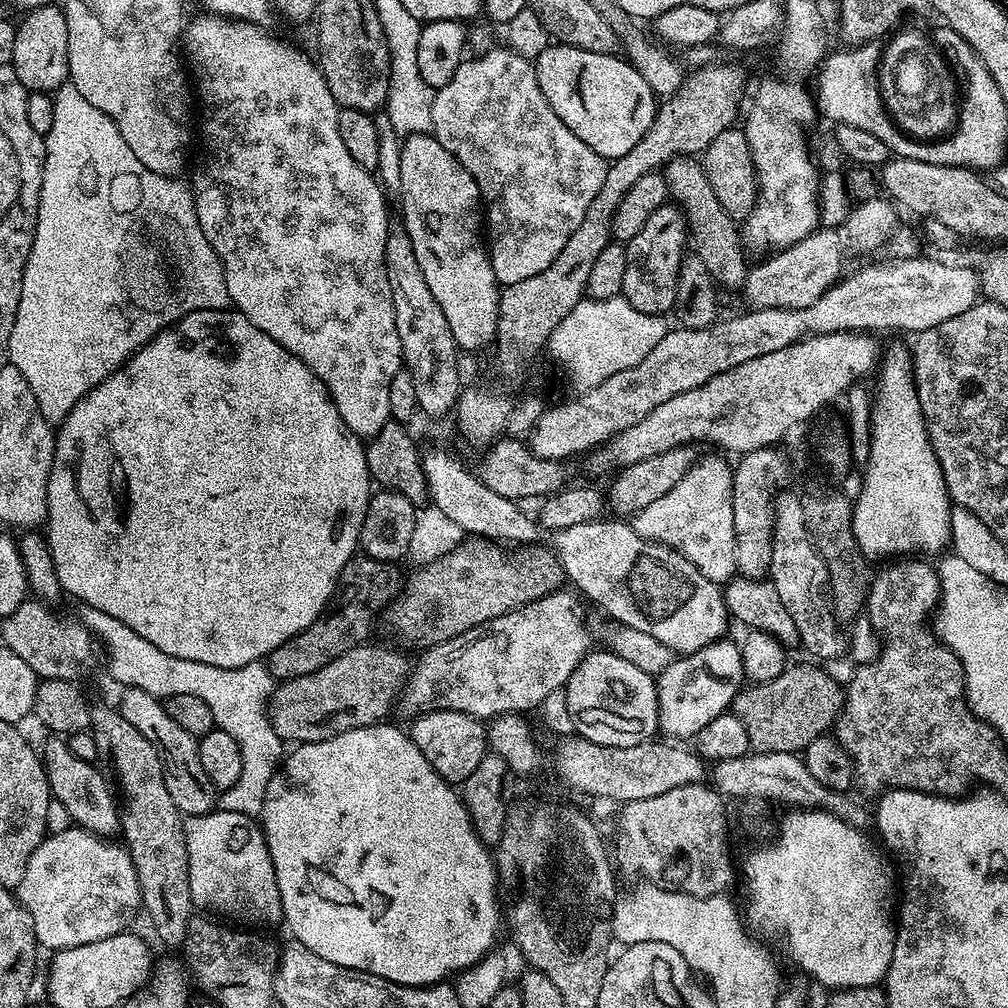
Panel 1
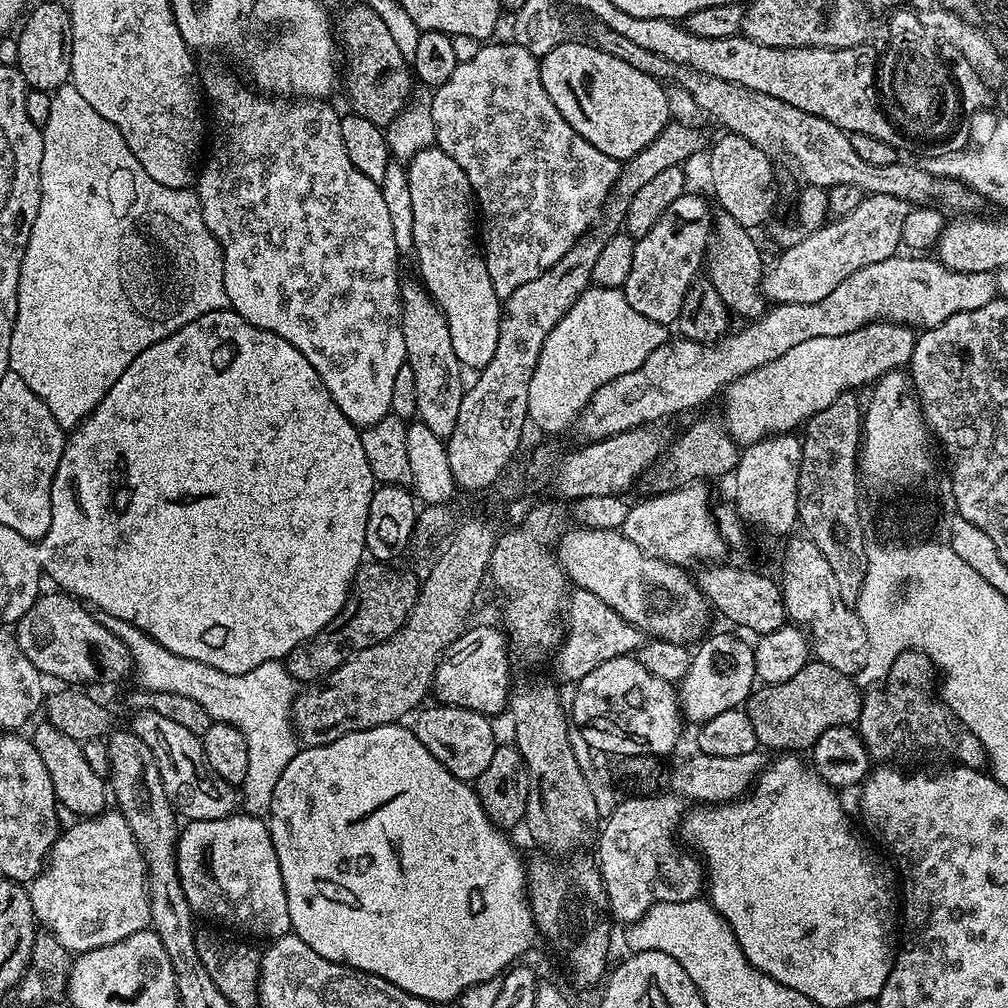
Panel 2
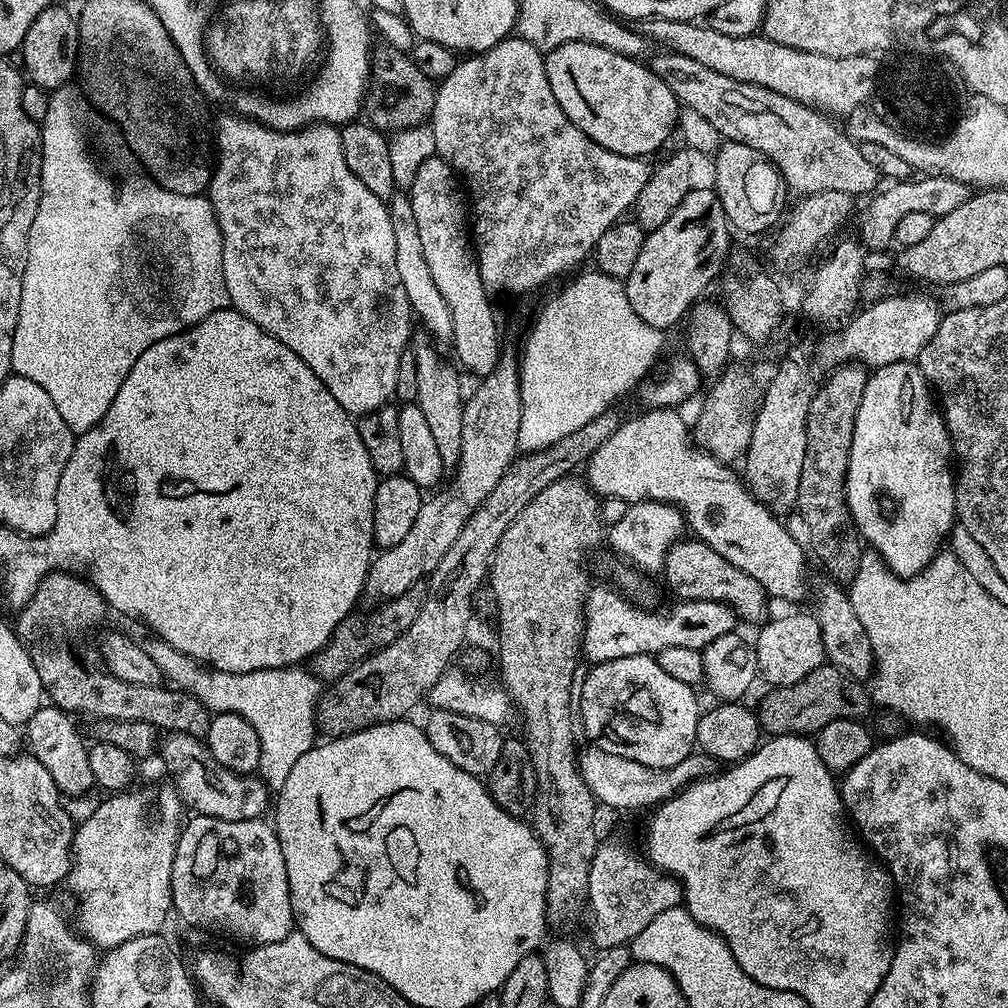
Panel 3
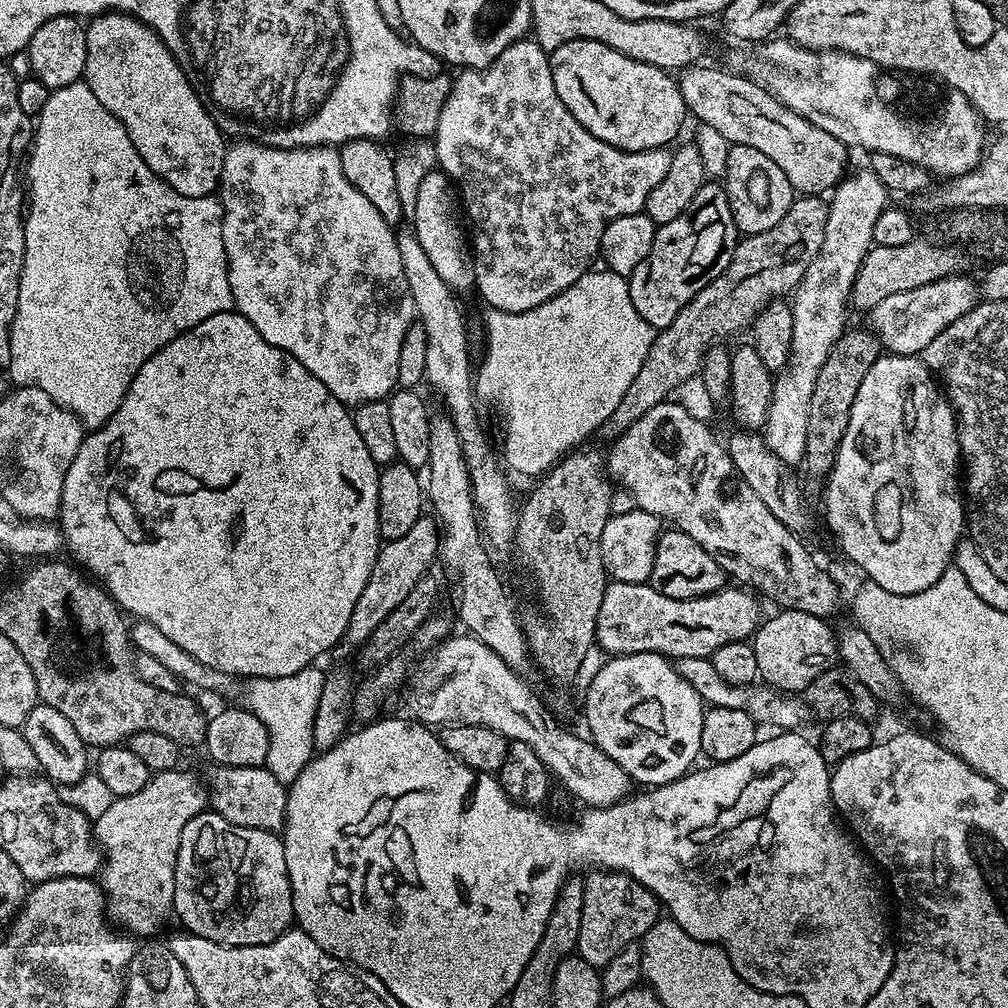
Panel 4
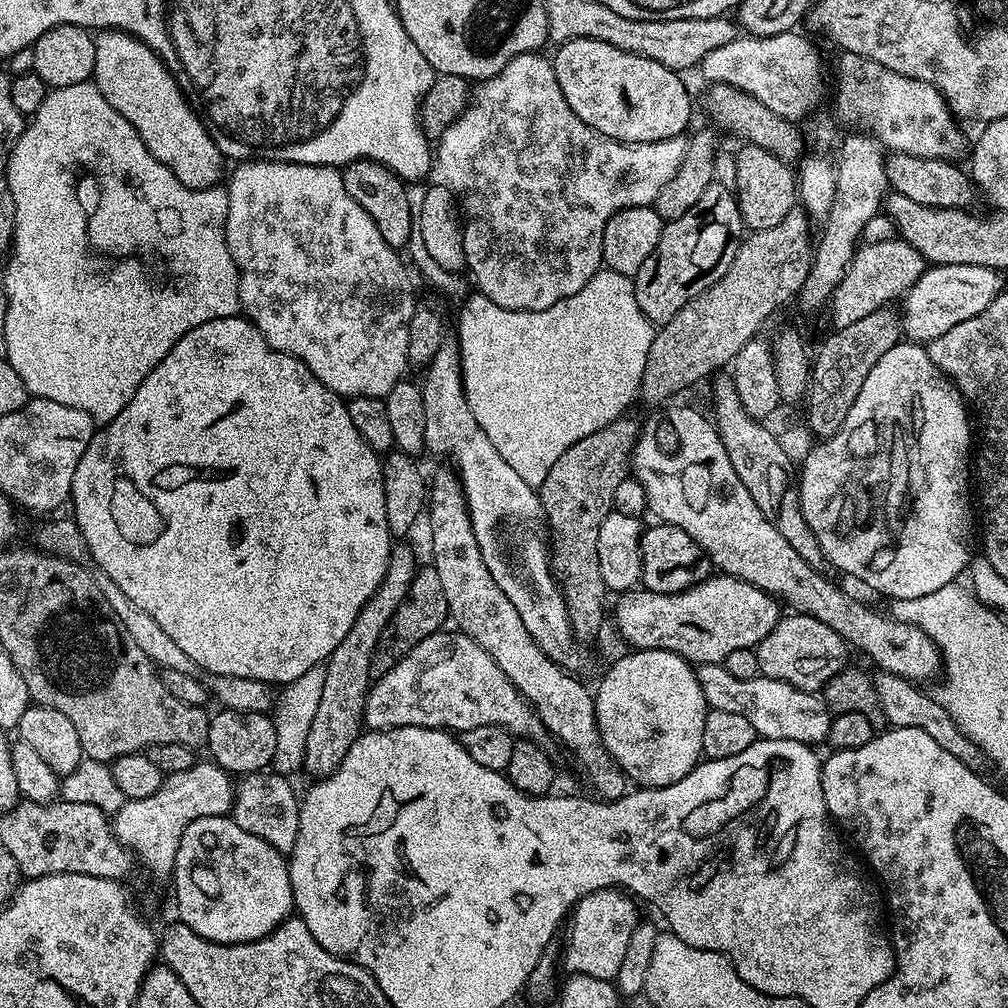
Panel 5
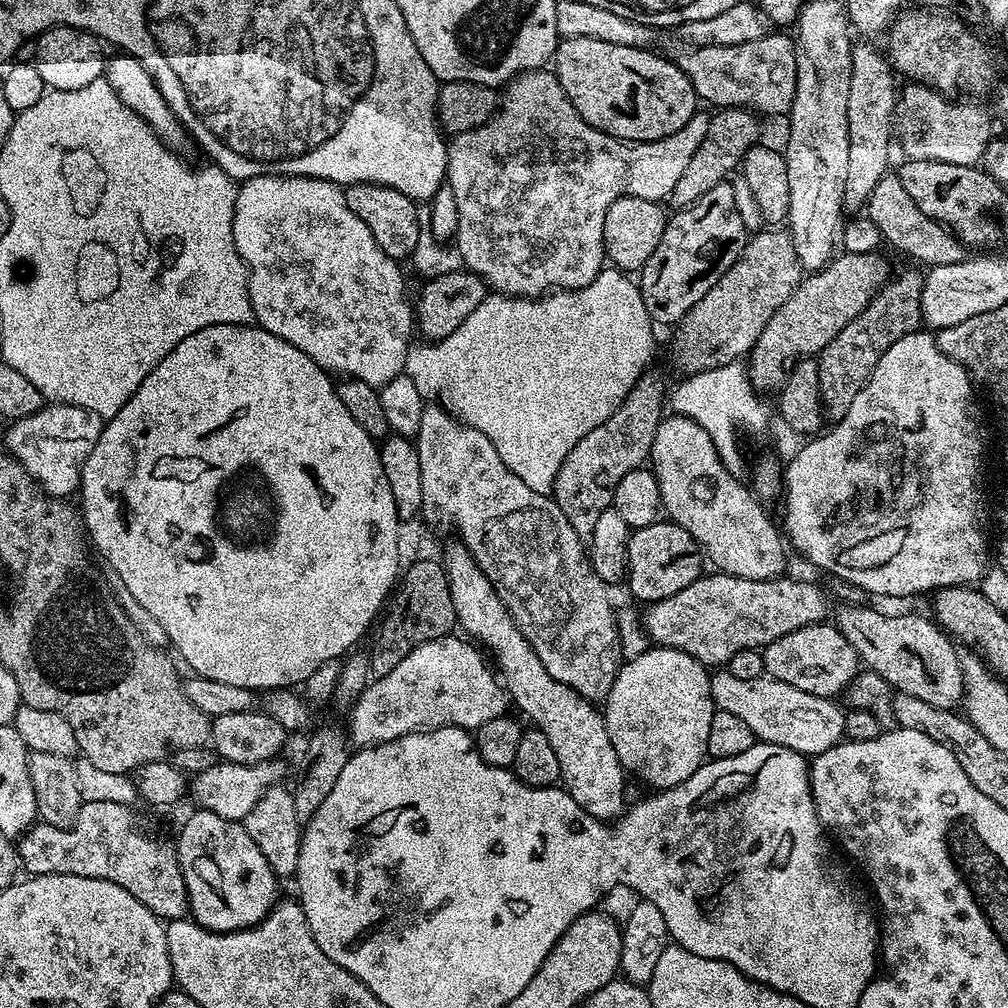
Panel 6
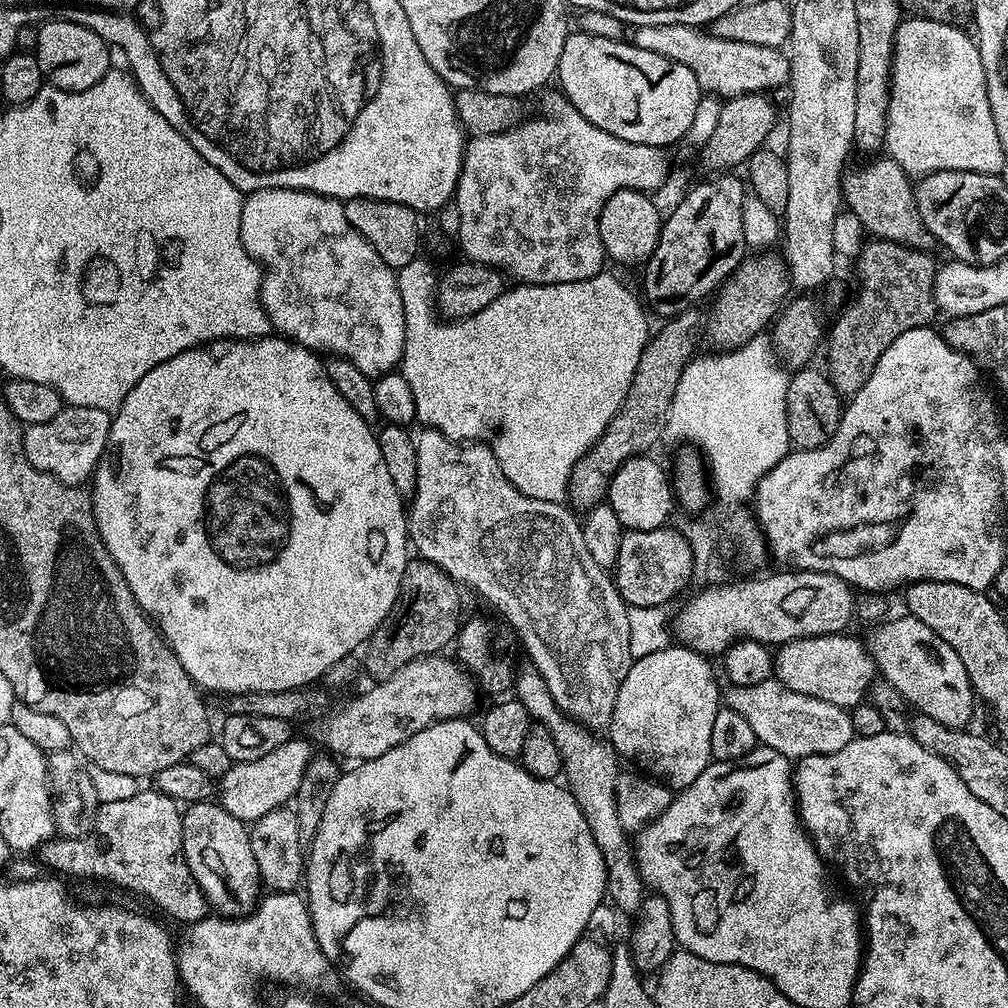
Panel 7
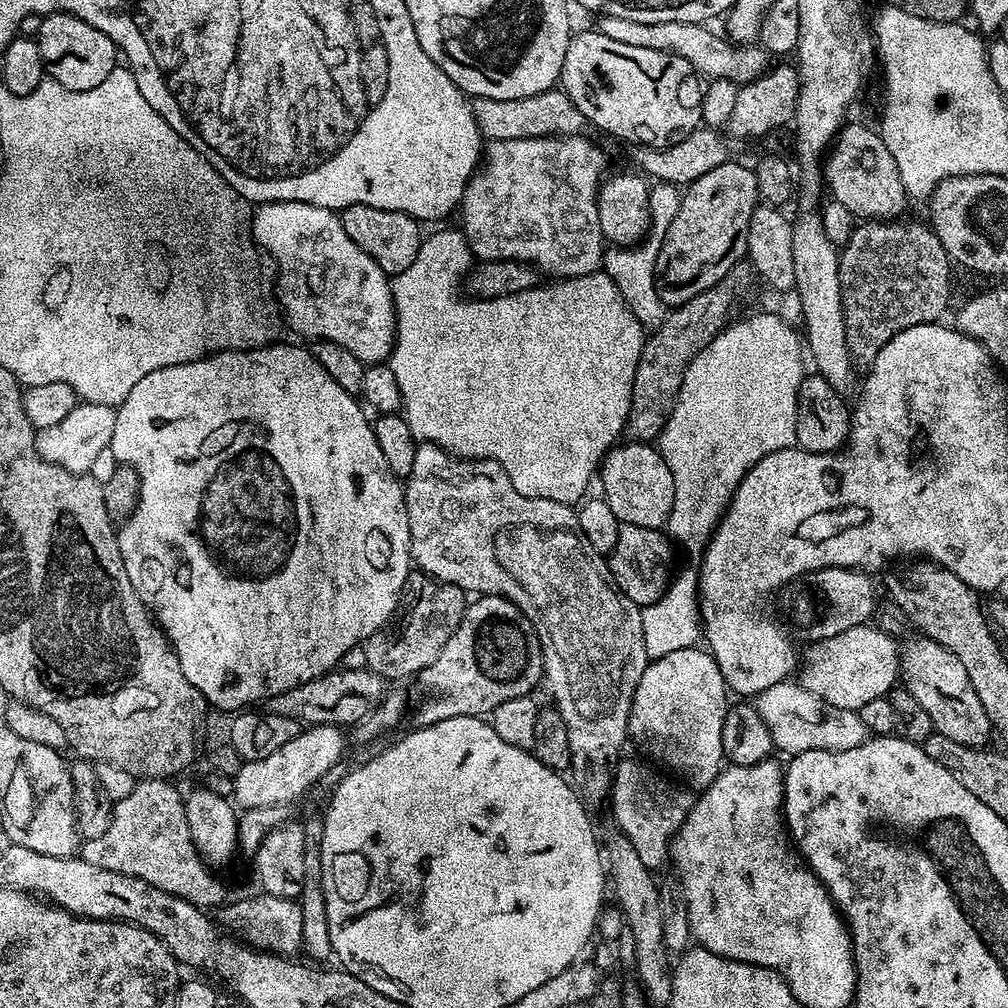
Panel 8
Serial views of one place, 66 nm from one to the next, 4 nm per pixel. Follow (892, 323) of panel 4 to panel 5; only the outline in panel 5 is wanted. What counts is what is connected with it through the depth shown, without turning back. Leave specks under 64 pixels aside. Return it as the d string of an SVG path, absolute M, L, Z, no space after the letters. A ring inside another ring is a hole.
M938 264L925 267L922 278L903 297L902 332L909 341L927 342L946 334L946 330L982 314L990 302L1000 295L1005 287L999 271L986 266L966 266L965 264Z

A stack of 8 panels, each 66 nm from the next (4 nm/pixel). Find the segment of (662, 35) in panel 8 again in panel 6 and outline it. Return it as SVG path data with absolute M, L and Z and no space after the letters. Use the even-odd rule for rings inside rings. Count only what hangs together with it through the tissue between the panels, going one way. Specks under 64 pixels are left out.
M766 34L754 42L742 42L742 46L702 46L675 53L676 65L690 78L697 97L717 109L747 108L768 116L783 117L792 108L792 95L796 92L796 69L794 67L794 40L791 35Z

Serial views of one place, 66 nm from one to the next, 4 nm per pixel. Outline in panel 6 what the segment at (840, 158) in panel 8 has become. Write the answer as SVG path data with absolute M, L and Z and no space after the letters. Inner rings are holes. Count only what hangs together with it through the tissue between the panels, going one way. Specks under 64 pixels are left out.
M885 174L874 186L866 205L866 215L878 226L881 241L892 248L897 248L904 256L909 256L917 265L946 266L954 262L962 262L966 258L966 245L951 230L937 220L931 220L918 206L914 206L910 194L902 187L902 182L894 174Z

